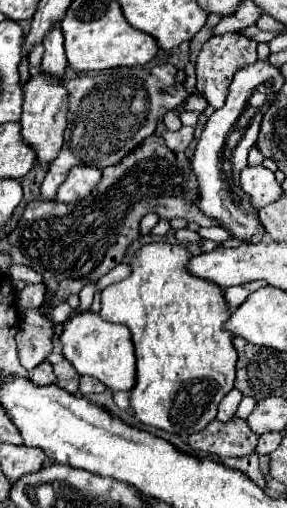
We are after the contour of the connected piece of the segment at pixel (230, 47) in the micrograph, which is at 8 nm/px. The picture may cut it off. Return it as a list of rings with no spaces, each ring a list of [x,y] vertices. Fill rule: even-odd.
[[[239,32],[215,34],[203,44],[203,48],[201,48],[196,60],[196,88],[207,98],[207,102],[215,110],[219,110],[225,104],[228,87],[235,72],[257,61],[257,44],[257,42],[243,34],[239,34]]]

